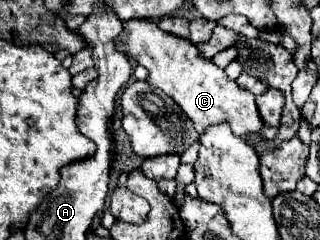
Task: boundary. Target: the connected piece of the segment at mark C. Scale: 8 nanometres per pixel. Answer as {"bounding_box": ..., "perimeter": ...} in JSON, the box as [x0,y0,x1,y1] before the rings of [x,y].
{"bounding_box":[119,21,265,147],"perimeter":[[[129,21],[125,23],[125,31],[119,37],[119,43],[119,49],[127,57],[149,69],[149,83],[165,91],[183,109],[183,113],[193,121],[197,135],[205,133],[209,125],[229,123],[233,135],[249,141],[249,145],[255,147],[265,141],[261,135],[265,123],[261,121],[253,93],[231,81],[223,69],[211,63],[211,59],[203,59],[191,41],[169,35],[151,21]]]}

